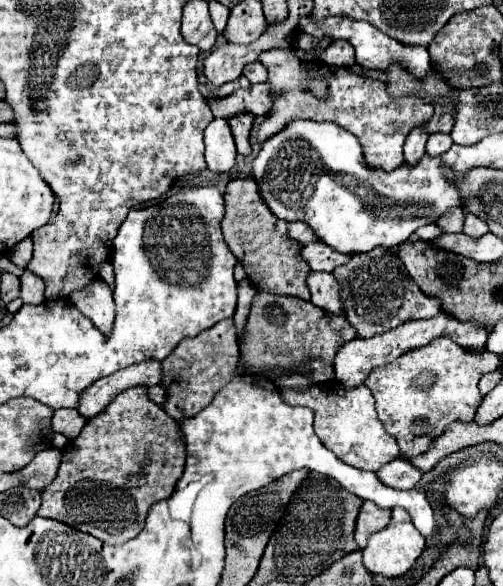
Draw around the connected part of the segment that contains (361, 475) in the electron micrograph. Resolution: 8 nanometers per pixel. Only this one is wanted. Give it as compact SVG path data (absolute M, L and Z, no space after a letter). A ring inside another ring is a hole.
M238 375L222 391L216 393L206 409L202 409L196 417L180 423L180 429L188 441L188 459L176 489L186 487L190 481L202 477L204 473L212 473L216 475L218 489L224 489L224 499L234 503L248 491L260 489L290 471L310 469L336 479L346 491L358 495L360 499L370 499L382 509L404 507L422 537L428 539L438 533L434 509L422 491L390 489L376 479L376 473L342 463L320 443L312 429L312 419L312 409L284 403L276 385L268 377Z

